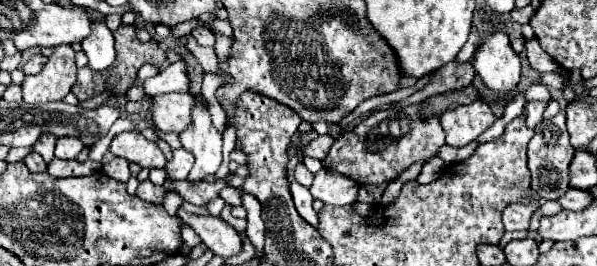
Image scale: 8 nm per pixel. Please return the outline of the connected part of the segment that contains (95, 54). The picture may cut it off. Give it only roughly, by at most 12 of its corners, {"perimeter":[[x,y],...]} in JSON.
{"perimeter":[[101,19],[81,47],[95,71],[115,61],[113,33]]}

